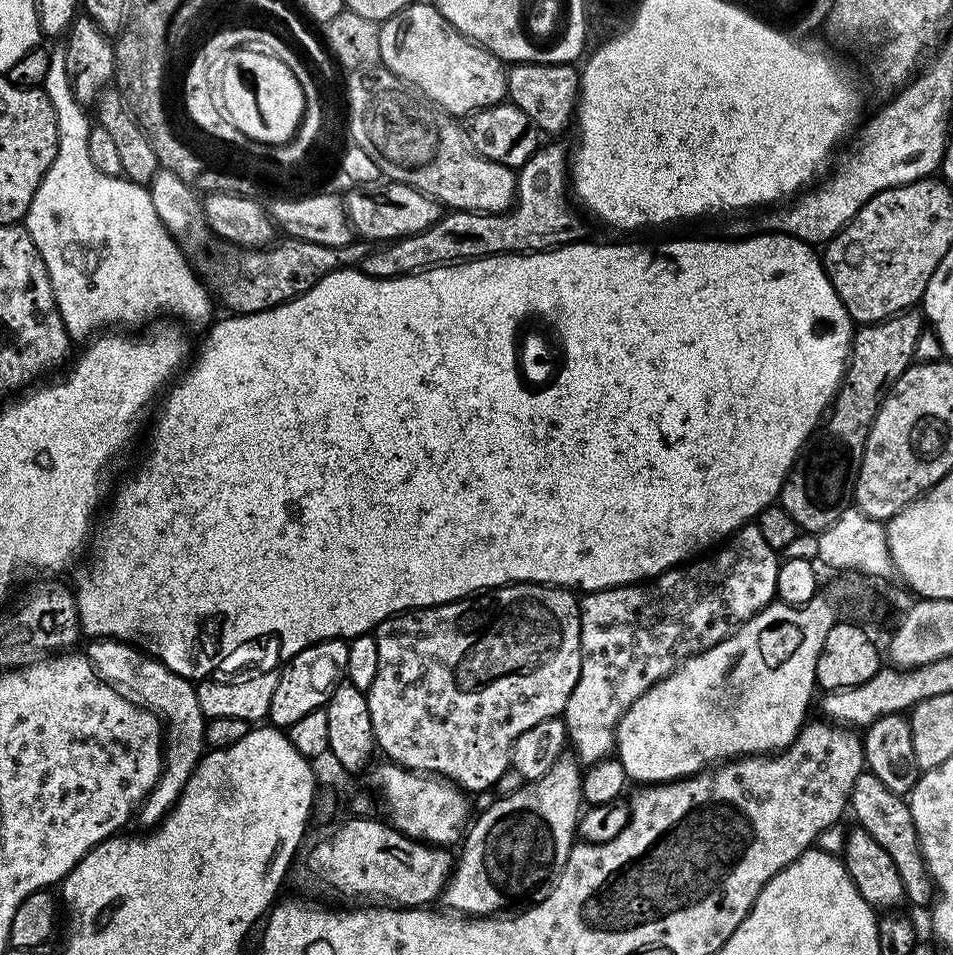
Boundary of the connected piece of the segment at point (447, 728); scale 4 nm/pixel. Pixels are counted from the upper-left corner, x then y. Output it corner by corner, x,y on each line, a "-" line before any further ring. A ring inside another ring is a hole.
503,584
501,588
489,588
479,594
452,600
449,604
435,604
429,608
412,608
408,612
383,620
374,629
378,642
378,674
368,687
370,722
374,726
376,747
385,752
387,759
401,764
412,772
422,772
451,780
465,793
484,792
495,789
498,778
510,771
514,742
530,726
538,726
543,720
555,720
564,712
570,694
577,691
580,679
580,605
575,591
557,588
550,584

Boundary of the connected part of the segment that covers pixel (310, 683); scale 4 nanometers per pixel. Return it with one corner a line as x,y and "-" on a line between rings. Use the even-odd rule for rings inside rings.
323,640
287,657
286,663
279,669
278,686
274,689
274,698
270,702
267,719
275,727
287,730
294,726
294,722
298,722
298,718
310,714
310,710
325,707
336,685
345,679
347,653
348,645
345,641

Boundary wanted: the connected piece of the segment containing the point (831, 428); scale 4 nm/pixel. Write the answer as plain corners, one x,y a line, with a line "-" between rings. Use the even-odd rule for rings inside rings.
916,310
901,312
888,320
855,329
852,351
848,353
844,378
836,391
836,399
832,401
818,431
809,436
808,443
796,457
796,465
780,488
778,503
805,533
819,534
853,503
858,470
866,450
866,438
880,403
913,363
914,342
921,331
922,316

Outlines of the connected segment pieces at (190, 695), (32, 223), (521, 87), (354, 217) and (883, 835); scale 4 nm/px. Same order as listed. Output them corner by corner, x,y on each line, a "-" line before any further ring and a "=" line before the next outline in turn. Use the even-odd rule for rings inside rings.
93,639
89,648
86,648
86,655
91,664
96,668
96,673
103,678
118,694
124,698
139,704
142,708
147,708
149,712
156,713
161,721
166,722
166,731
164,732
164,768
160,772
160,777
155,786
150,790
150,794
140,806
138,820
148,824
144,826
155,826
164,819
165,814
174,807
177,798
182,794
186,782
192,777
192,771
198,766
200,757
206,751
204,742
204,725
206,718
202,714
202,706
198,706
198,694
196,693
196,684
193,681
182,678
174,674
162,661
157,660
155,656
149,656
146,652
141,652
135,644
128,644
124,640
101,640
=
53,47
51,54
50,71
46,73
42,87
58,118
58,154
54,154
54,162
50,162
50,170
46,170
22,224
28,229
34,246
38,246
42,262
46,262
52,293
69,337
73,341
84,342
101,330
119,329
116,328
119,324
124,327
121,329
132,330
135,324
152,320
159,312
165,312
168,315
165,317
177,321
185,320
201,330
207,329
214,320
214,300
205,281
201,277
200,281
195,270
188,265
183,250
176,245
179,244
177,237
168,232
166,226
162,226
147,187
120,176
107,176
98,170
98,166
94,166
90,158
93,121
89,113
88,116
84,113
87,112
85,105
79,104
74,98
74,90
66,74
63,47
=
512,64
507,69
507,99
531,118
541,133
556,138
573,123
580,99
580,72
572,64
=
397,180
377,182
352,191
356,192
343,197
344,209
348,211
348,222
357,237
369,242
391,242
425,232
442,215
442,206
434,198
=
865,770
855,780
849,805
857,818
857,825
866,829
893,859
898,878
902,878
907,903
931,905
934,900
934,885
928,875
928,867
924,864
924,855
920,853
920,839
914,830
907,799
886,789
872,772

